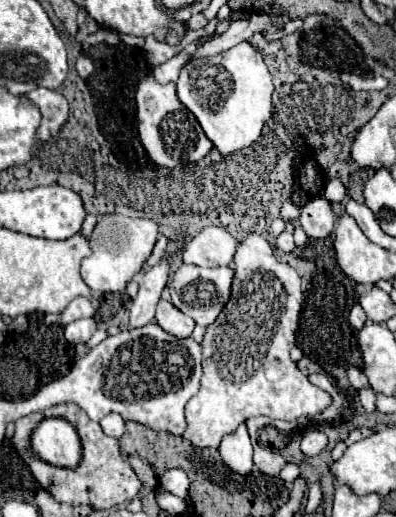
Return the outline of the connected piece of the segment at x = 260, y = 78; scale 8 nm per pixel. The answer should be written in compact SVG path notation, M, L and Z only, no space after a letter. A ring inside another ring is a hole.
M247 40L217 56L189 60L177 80L177 96L181 104L195 114L205 134L223 156L257 142L263 124L271 118L271 94L271 74L263 56Z

